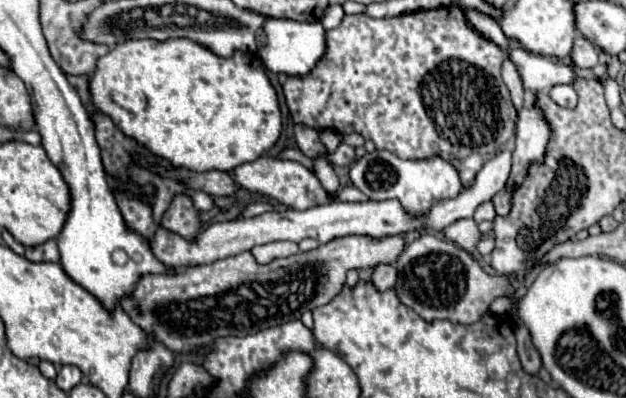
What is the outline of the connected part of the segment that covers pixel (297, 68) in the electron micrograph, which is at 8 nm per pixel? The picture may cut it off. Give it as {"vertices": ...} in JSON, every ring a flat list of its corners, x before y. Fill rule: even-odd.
{"vertices":[[268,18,262,26,268,42,258,48,258,56,264,66,276,74,284,72,288,76,308,74,314,68,314,62,322,58,322,50,326,50,324,28,320,22,294,22,286,18]]}

